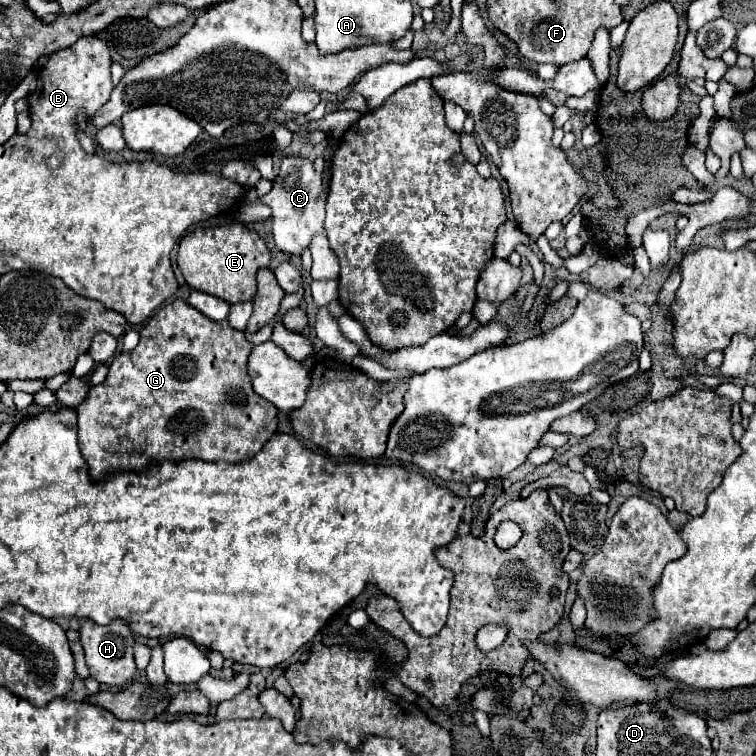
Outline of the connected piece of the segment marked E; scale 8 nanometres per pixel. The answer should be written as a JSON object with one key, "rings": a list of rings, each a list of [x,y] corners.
{"rings":[[[239,222],[215,228],[197,228],[179,242],[177,254],[177,266],[191,288],[223,298],[229,304],[253,300],[257,290],[255,274],[259,268],[269,266],[269,260],[271,254],[265,242],[257,236],[257,232]]]}

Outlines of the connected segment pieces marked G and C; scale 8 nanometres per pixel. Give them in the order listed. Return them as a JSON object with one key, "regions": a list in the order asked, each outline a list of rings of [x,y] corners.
{"regions":[[[[173,300],[169,304],[165,304],[155,316],[149,318],[149,322],[141,328],[141,340],[137,344],[137,348],[133,352],[127,354],[119,354],[111,368],[107,378],[99,384],[93,386],[87,394],[87,398],[75,408],[77,418],[79,418],[79,448],[83,458],[89,464],[89,472],[93,480],[103,480],[103,476],[109,474],[117,474],[117,472],[147,472],[147,468],[151,464],[163,464],[165,460],[169,462],[181,462],[185,458],[199,458],[205,462],[229,462],[229,464],[241,464],[241,462],[249,462],[263,446],[265,442],[277,432],[277,408],[263,400],[261,396],[257,396],[251,388],[251,380],[247,376],[247,356],[251,352],[251,344],[245,340],[245,334],[231,328],[229,322],[213,322],[207,316],[203,316],[199,310],[195,310],[191,304],[187,304],[185,300]]],[[[287,156],[281,164],[281,172],[275,178],[275,184],[271,192],[259,196],[257,188],[245,188],[245,202],[255,204],[261,202],[271,208],[273,218],[273,240],[275,246],[281,252],[287,252],[289,256],[301,256],[303,250],[311,246],[311,240],[315,234],[323,232],[323,220],[325,220],[325,198],[327,190],[323,186],[321,176],[313,170],[311,160],[305,160],[303,156]]]]}

